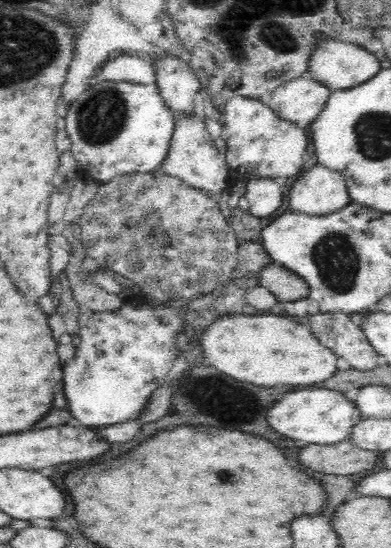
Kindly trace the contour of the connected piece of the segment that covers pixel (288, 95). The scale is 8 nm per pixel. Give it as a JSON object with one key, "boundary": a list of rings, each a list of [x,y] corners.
{"boundary":[[[308,75],[294,78],[293,80],[280,84],[272,93],[268,104],[277,116],[296,122],[297,126],[305,128],[309,126],[317,115],[324,109],[332,90],[323,83],[311,79]]]}

